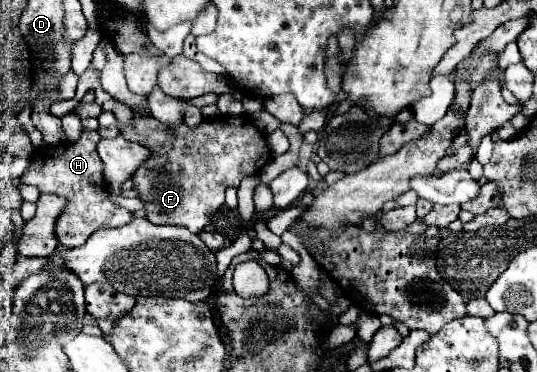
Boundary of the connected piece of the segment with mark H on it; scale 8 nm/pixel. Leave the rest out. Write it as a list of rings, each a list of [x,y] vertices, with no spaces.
[[[83,130],[77,144],[65,144],[61,148],[47,150],[45,154],[37,156],[31,162],[31,166],[25,170],[25,174],[21,176],[23,184],[33,184],[41,192],[61,194],[69,200],[67,210],[57,218],[57,224],[55,224],[57,240],[59,240],[59,244],[63,244],[67,248],[85,244],[87,238],[103,226],[123,226],[123,224],[131,222],[131,218],[133,218],[133,214],[129,210],[113,206],[107,198],[105,180],[101,174],[101,158],[95,150],[97,142],[99,142],[97,132]]]

